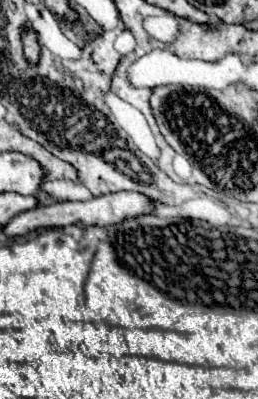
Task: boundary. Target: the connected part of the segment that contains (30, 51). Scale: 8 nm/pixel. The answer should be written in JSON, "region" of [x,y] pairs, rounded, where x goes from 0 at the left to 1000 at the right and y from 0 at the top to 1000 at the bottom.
{"region":[[[105,73],[105,78],[89,83],[89,113],[97,113],[97,143],[105,143],[105,153],[143,158],[143,148],[151,148],[143,83],[136,83],[136,78],[120,78],[120,73]]]}

